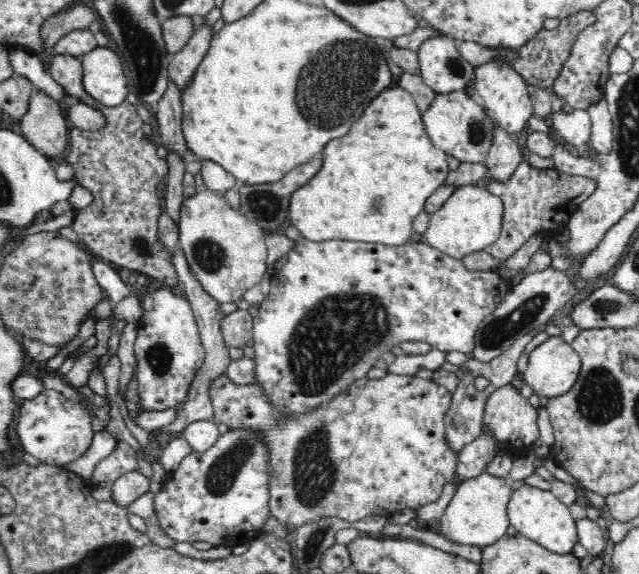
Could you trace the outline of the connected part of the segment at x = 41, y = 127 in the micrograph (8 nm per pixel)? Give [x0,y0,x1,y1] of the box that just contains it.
[17,88,69,158]

